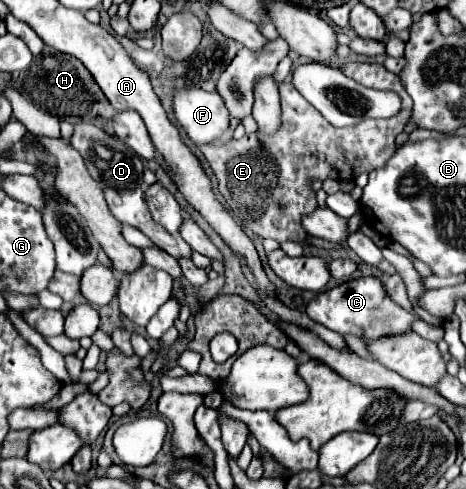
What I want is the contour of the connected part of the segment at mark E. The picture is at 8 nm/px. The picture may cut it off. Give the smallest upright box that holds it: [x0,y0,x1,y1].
[198,62,412,242]

